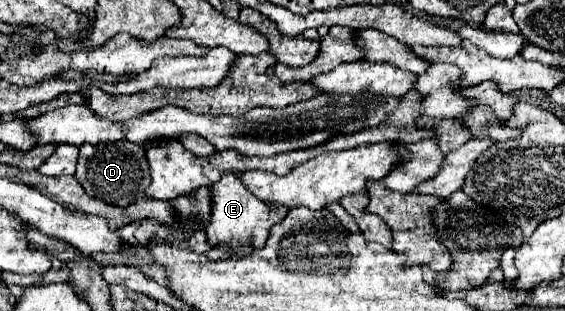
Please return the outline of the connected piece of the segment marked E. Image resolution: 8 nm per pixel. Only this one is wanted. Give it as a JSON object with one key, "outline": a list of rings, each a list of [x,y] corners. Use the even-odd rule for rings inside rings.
{"outline":[[[225,172],[219,182],[213,184],[213,210],[211,210],[211,222],[207,226],[207,242],[211,246],[217,246],[221,250],[227,250],[229,256],[239,256],[237,248],[249,248],[251,252],[261,250],[265,246],[269,228],[281,222],[285,218],[287,210],[283,206],[269,206],[261,202],[257,196],[253,196],[239,178],[235,178],[235,172]]]}

